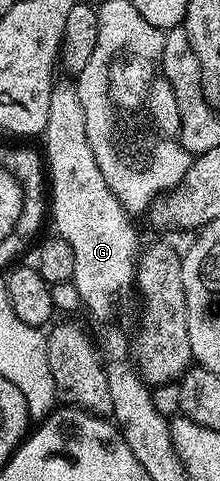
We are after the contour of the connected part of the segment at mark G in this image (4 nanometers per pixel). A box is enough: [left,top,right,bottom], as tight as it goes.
[42,83,141,320]

